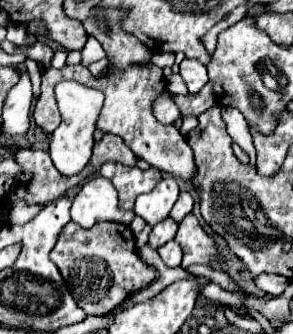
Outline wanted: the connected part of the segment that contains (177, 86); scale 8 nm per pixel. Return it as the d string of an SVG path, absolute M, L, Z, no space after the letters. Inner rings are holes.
M172 75L170 79L166 79L166 89L170 91L170 93L180 93L180 95L184 95L184 93L188 93L188 89L186 89L186 83L182 81L182 77L180 75Z

